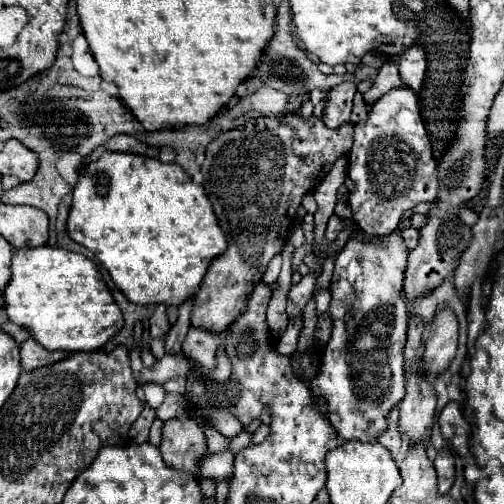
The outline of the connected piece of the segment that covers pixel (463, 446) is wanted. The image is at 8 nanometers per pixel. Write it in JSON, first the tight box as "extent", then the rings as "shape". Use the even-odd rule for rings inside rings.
{"extent":[438,403,470,453],"shape":[[[448,403],[438,417],[442,437],[458,451],[458,453],[468,453],[468,437],[470,437],[470,425],[462,417],[460,409],[456,403]]]}

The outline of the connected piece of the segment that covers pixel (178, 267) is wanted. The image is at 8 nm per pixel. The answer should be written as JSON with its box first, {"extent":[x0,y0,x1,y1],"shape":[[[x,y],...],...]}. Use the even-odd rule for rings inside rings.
{"extent":[66,151,226,305],"shape":[[[118,151],[104,153],[100,159],[92,161],[92,163],[86,163],[86,167],[80,167],[78,181],[76,181],[74,189],[72,189],[72,207],[70,207],[66,231],[68,231],[70,239],[74,239],[76,243],[84,245],[86,249],[90,249],[98,257],[98,261],[110,273],[110,277],[116,283],[116,287],[126,295],[128,301],[138,303],[138,305],[158,305],[158,303],[180,305],[182,301],[186,301],[188,297],[192,297],[198,291],[198,287],[202,283],[202,277],[206,275],[206,269],[208,269],[210,261],[214,257],[218,257],[222,251],[226,251],[224,231],[218,225],[218,219],[216,219],[216,215],[212,211],[212,205],[210,205],[210,201],[208,201],[202,185],[192,183],[192,179],[186,177],[184,169],[178,163],[162,163],[162,161],[156,161],[156,159],[150,159],[150,157],[128,155],[128,153],[118,153]]]}

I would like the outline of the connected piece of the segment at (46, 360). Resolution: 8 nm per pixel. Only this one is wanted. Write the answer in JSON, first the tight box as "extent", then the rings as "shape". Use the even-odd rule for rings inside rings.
{"extent":[20,337,68,371],"shape":[[[28,337],[20,345],[20,363],[22,363],[24,371],[32,371],[36,367],[44,367],[44,365],[50,365],[50,363],[56,363],[56,361],[64,359],[66,355],[68,355],[66,351],[48,351],[48,349],[44,349],[32,337]]]}

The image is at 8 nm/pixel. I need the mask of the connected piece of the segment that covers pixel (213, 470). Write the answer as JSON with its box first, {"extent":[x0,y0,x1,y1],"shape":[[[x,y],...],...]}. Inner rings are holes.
{"extent":[200,449,234,485],"shape":[[[230,449],[222,453],[206,453],[204,459],[200,459],[200,477],[212,479],[214,485],[220,481],[232,481],[232,467],[234,467],[234,453]]]}

